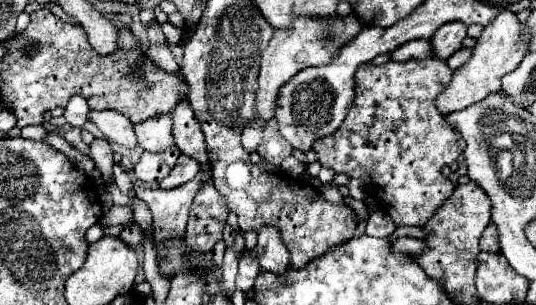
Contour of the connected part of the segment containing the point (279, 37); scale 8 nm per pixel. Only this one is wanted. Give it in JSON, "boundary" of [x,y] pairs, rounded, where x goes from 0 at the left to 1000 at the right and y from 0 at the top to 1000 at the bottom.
{"boundary":[[[647,52],[647,59],[550,59],[543,98],[513,98],[502,151],[491,164],[487,190],[487,236],[483,236],[483,295],[479,295],[479,361],[483,387],[476,400],[465,400],[453,426],[450,466],[461,498],[476,498],[479,479],[487,472],[491,426],[498,400],[509,387],[509,354],[517,328],[521,289],[543,262],[554,236],[576,223],[576,216],[603,216],[610,210],[625,177],[629,157],[647,144],[662,111],[674,98],[674,66],[666,52]]]}

